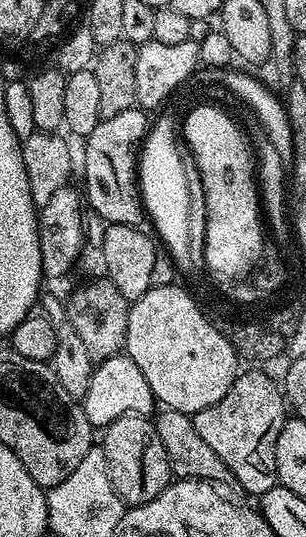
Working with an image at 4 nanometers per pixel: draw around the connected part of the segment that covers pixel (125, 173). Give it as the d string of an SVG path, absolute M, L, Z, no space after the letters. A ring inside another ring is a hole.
M137 106L131 108L130 110L122 110L122 114L114 114L114 118L106 118L105 120L101 120L98 126L94 126L94 134L90 134L83 141L84 144L84 180L88 183L88 196L86 192L86 200L90 205L91 211L92 208L97 212L98 215L104 219L104 222L108 224L135 224L139 225L141 223L140 219L144 220L146 213L144 205L141 201L141 193L138 187L138 175L137 175L137 163L138 163L138 153L141 151L141 144L144 143L144 137L148 133L148 129L150 127L150 116L145 109Z

